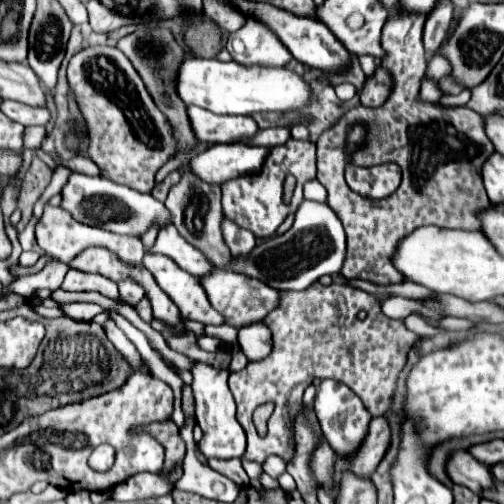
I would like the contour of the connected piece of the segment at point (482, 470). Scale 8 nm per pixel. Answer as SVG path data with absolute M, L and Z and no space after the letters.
M454 452L448 460L448 474L454 480L454 484L462 484L470 488L474 494L482 494L484 490L490 490L494 486L494 476L488 466L478 462L468 452Z

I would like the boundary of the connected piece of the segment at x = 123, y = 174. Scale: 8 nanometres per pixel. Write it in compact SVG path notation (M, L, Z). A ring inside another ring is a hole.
M88 46L78 52L68 64L68 84L74 92L76 104L86 120L90 146L94 146L94 162L102 168L102 176L130 186L138 192L152 192L154 188L154 174L174 156L176 144L172 142L172 130L166 118L156 110L148 90L142 84L142 78L130 64L130 60L116 50L114 46Z

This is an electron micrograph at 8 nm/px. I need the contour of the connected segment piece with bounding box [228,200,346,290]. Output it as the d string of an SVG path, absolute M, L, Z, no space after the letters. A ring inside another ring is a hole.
M304 200L296 212L292 228L282 236L272 236L254 246L246 256L230 256L228 268L238 274L262 280L278 290L306 290L326 274L338 274L346 258L346 234L342 222L328 204Z

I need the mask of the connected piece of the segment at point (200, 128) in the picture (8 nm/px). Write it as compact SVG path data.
M188 106L188 116L200 142L232 144L252 138L258 132L258 124L252 116L220 116L196 106Z

